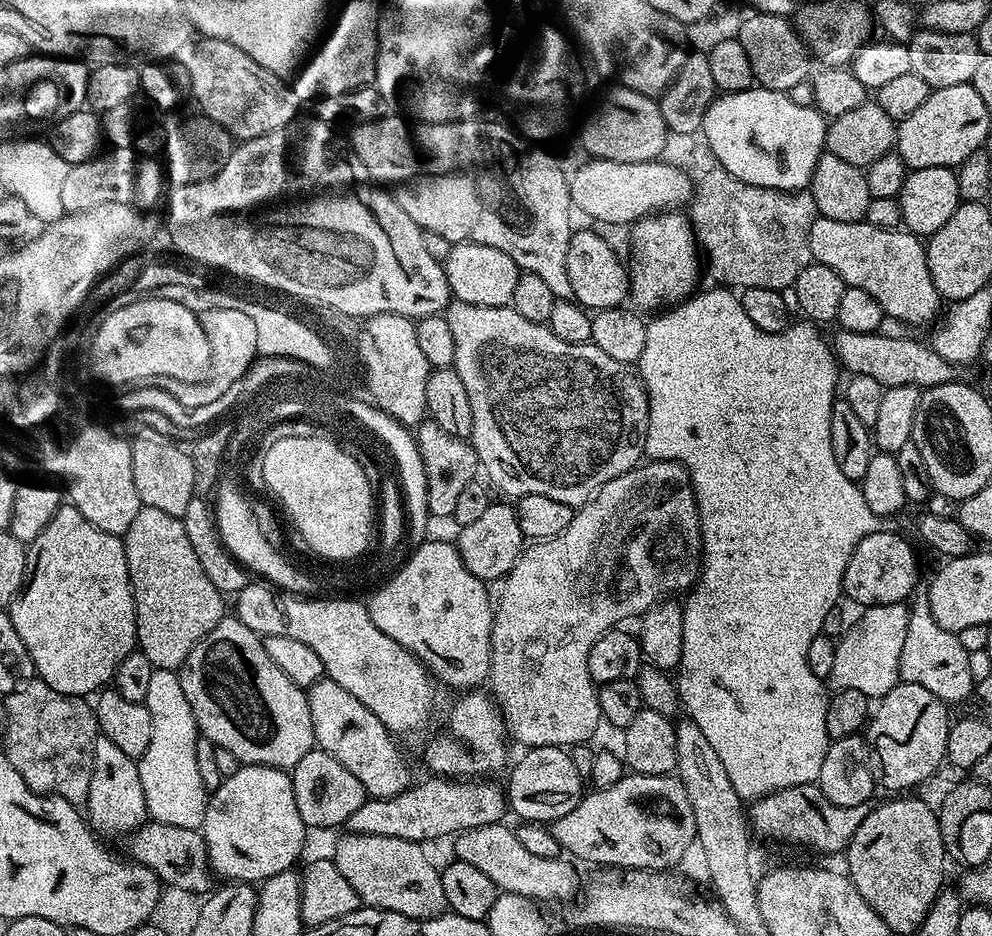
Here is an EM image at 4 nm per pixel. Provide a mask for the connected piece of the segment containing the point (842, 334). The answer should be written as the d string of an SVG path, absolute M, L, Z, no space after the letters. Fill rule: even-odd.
M840 330L837 333L836 337L831 337L830 343L832 351L836 354L839 367L845 373L853 376L874 378L885 389L893 388L894 386L914 386L923 390L925 388L950 384L957 379L957 365L946 362L946 358L942 358L942 354L938 354L932 349L931 343L924 341L923 344L920 340L911 340L907 335L902 338L886 338L879 331L871 332L870 334L854 334L853 332Z

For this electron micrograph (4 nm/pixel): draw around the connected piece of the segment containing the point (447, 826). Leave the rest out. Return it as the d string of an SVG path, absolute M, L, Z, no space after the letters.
M435 774L427 777L421 784L413 783L402 794L390 798L378 798L377 800L365 798L362 806L350 814L346 825L347 831L354 835L370 834L382 835L385 838L406 838L417 842L429 842L428 840L440 840L443 836L449 838L466 830L481 828L487 824L498 824L505 819L504 812L509 811L508 797L505 789L495 784L492 778L449 778Z

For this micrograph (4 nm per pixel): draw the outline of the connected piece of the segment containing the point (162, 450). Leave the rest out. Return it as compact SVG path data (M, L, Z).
M147 427L140 430L136 437L131 437L130 443L134 462L134 490L138 490L141 505L183 518L186 506L190 506L195 496L195 468L189 453L180 449L175 439Z

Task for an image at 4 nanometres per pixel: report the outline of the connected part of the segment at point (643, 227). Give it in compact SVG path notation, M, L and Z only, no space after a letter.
M661 210L636 221L631 225L630 232L630 300L637 309L664 310L687 300L697 291L696 279L700 272L702 276L702 256L698 251L692 221L683 211Z

